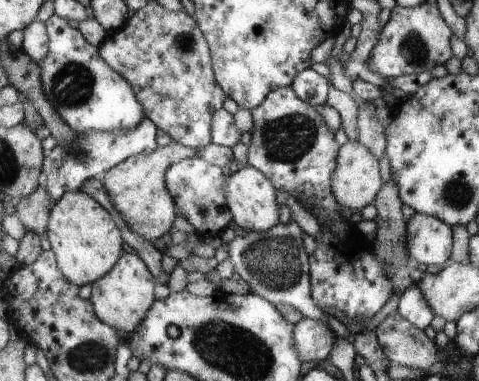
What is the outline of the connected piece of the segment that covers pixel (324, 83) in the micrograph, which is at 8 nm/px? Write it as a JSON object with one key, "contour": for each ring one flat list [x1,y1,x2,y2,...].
{"contour":[[310,68,299,72,291,87,303,101,318,107,326,104,326,98,328,92,330,92,330,84,331,80,329,78]]}

